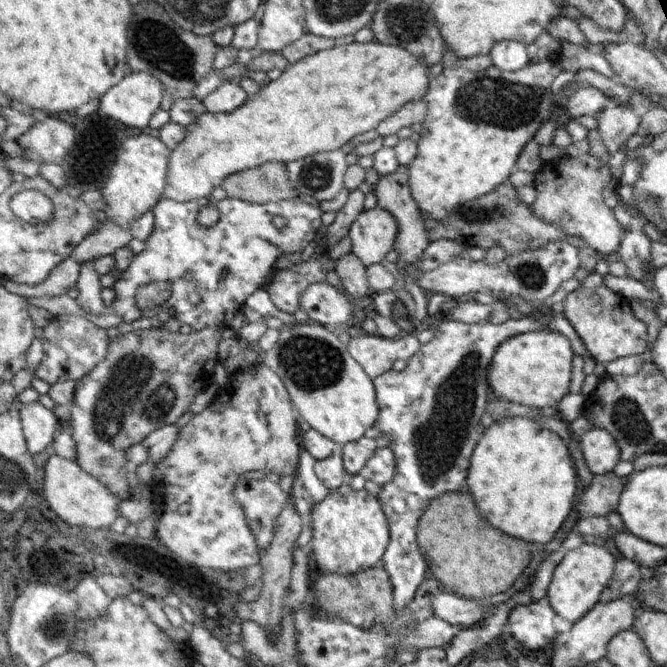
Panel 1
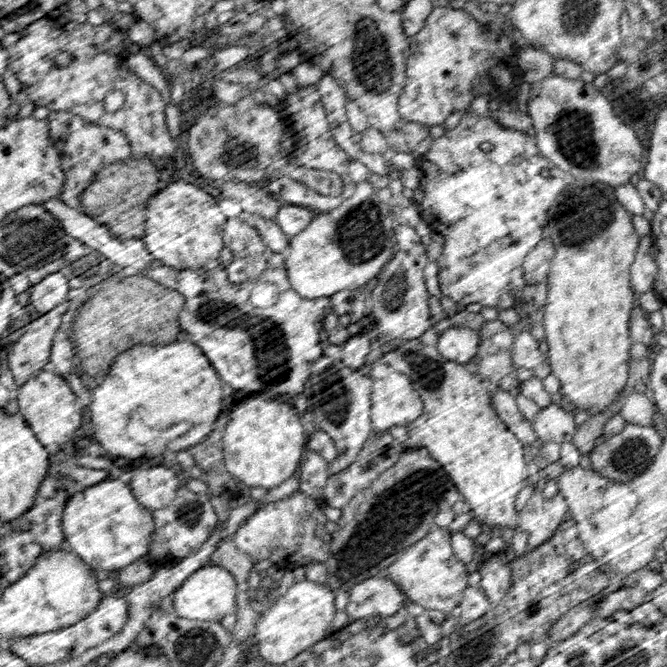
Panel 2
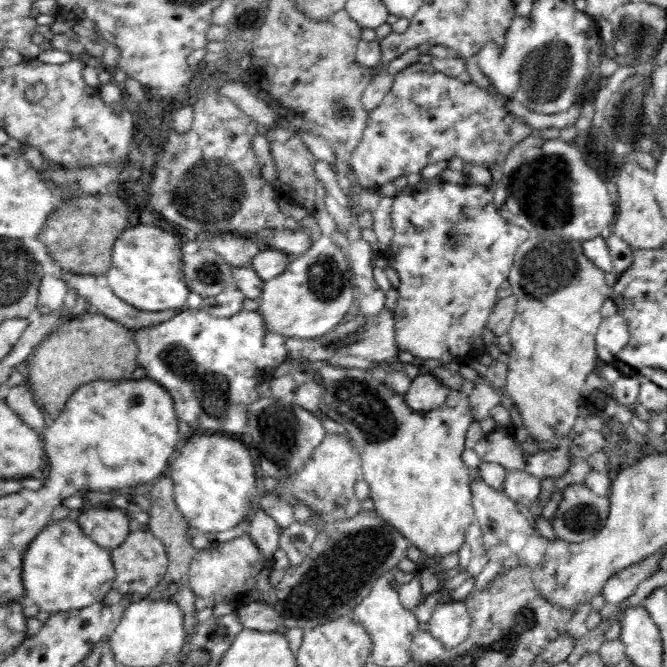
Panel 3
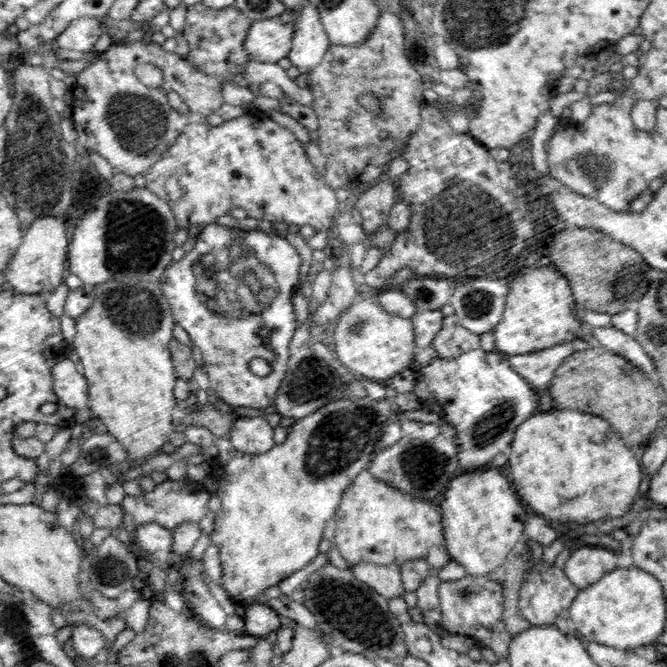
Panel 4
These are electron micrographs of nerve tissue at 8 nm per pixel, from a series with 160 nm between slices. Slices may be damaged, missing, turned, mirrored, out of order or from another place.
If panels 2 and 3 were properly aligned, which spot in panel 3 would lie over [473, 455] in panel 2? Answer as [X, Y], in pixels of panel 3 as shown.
[425, 510]

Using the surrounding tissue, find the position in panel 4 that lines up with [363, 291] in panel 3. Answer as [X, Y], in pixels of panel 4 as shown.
[322, 337]

